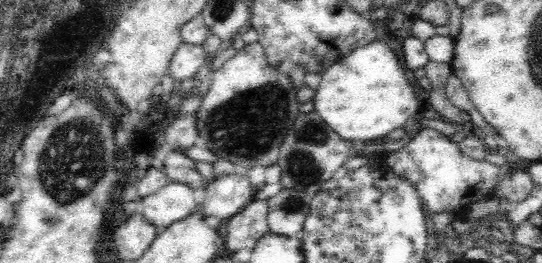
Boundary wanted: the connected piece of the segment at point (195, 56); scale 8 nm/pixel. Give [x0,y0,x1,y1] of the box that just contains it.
[166,42,208,82]

